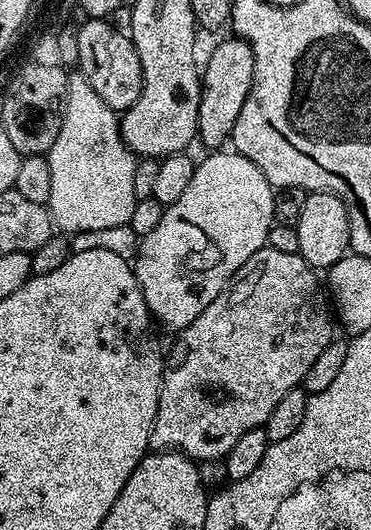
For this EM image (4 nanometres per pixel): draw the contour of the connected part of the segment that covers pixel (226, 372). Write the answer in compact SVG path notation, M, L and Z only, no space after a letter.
M269 245L253 252L250 263L243 267L237 280L230 283L226 293L215 298L213 304L209 304L209 308L205 308L205 312L201 312L201 316L197 316L197 320L193 320L193 324L189 324L183 330L178 331L176 338L179 339L172 344L171 350L169 346L169 353L166 355L163 368L163 383L159 389L157 416L151 429L151 446L156 451L174 450L199 462L226 459L227 454L233 448L233 444L237 444L237 440L241 440L241 436L245 436L245 432L266 427L269 412L273 412L273 408L277 408L277 400L281 400L281 396L285 396L285 392L296 389L302 383L305 372L309 372L313 360L317 360L317 356L321 356L321 352L325 352L325 348L333 341L331 322L333 326L333 314L329 309L329 298L321 285L320 275L299 253L277 252L277 248Z

